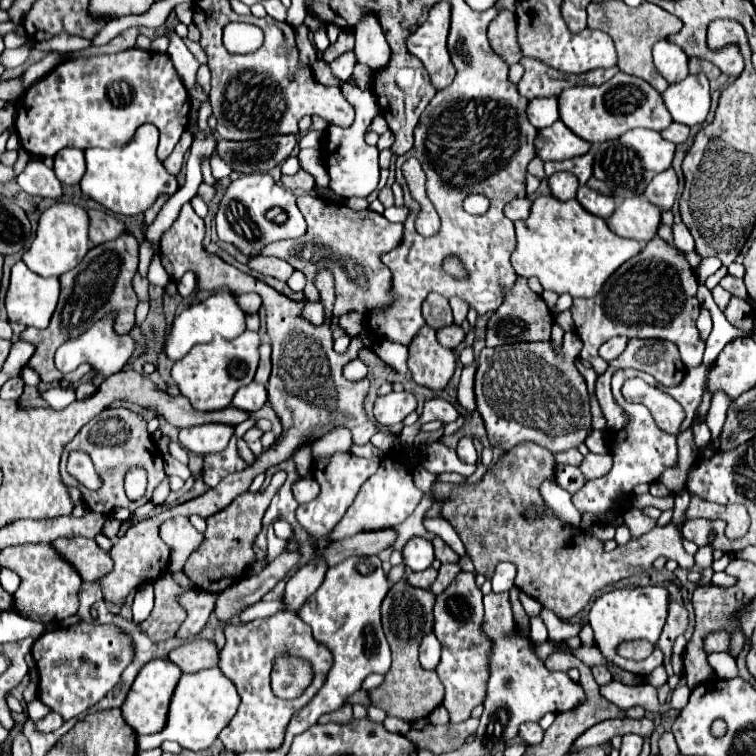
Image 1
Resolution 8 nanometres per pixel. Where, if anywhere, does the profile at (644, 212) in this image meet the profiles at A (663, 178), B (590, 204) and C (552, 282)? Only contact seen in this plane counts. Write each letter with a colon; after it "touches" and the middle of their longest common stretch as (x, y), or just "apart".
A: touches (652, 203)
B: touches (613, 211)
C: touches (620, 235)

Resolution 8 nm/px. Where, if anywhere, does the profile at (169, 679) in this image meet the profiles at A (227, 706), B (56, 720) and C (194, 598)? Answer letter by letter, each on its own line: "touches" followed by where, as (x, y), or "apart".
A: touches (166, 711)
B: apart
C: apart

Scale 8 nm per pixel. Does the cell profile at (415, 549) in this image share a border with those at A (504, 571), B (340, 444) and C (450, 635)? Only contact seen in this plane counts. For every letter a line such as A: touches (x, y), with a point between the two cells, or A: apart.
A: apart
B: apart
C: apart

